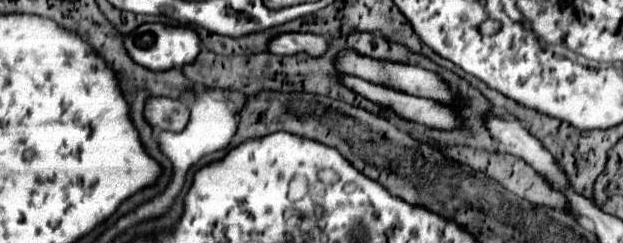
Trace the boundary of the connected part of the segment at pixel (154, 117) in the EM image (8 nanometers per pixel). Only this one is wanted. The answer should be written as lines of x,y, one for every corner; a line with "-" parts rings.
169,97
147,99
143,115
151,127
159,127
163,131
183,131
189,121
187,105

